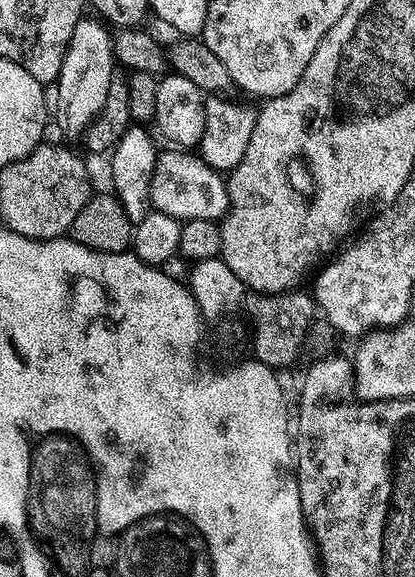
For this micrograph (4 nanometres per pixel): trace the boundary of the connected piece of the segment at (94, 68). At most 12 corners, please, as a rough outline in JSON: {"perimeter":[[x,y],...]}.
{"perimeter":[[80,18],[53,86],[60,124],[84,131],[117,74],[113,34]]}

